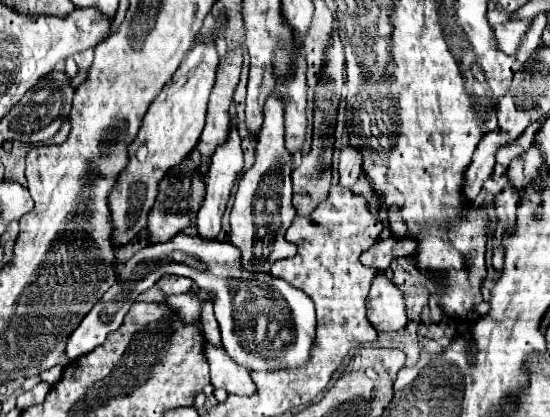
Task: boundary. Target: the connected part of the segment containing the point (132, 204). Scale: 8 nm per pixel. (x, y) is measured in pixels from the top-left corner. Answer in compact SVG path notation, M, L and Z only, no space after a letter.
M195 42L189 54L185 54L185 58L181 60L173 78L151 102L141 130L129 146L129 166L119 174L119 180L109 194L109 208L115 224L115 246L125 246L129 242L135 242L137 236L145 234L147 212L157 198L157 182L169 168L177 166L183 156L187 156L195 148L201 130L205 128L205 110L217 76L217 62L219 54L213 42Z

